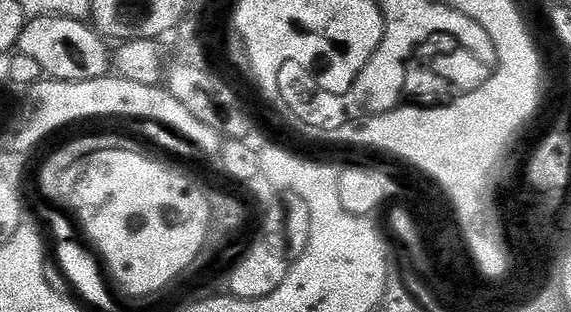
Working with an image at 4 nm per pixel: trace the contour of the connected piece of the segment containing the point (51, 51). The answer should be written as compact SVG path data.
M49 16L28 19L19 38L18 54L36 60L43 75L66 83L106 79L113 67L113 55L102 35L84 20Z

